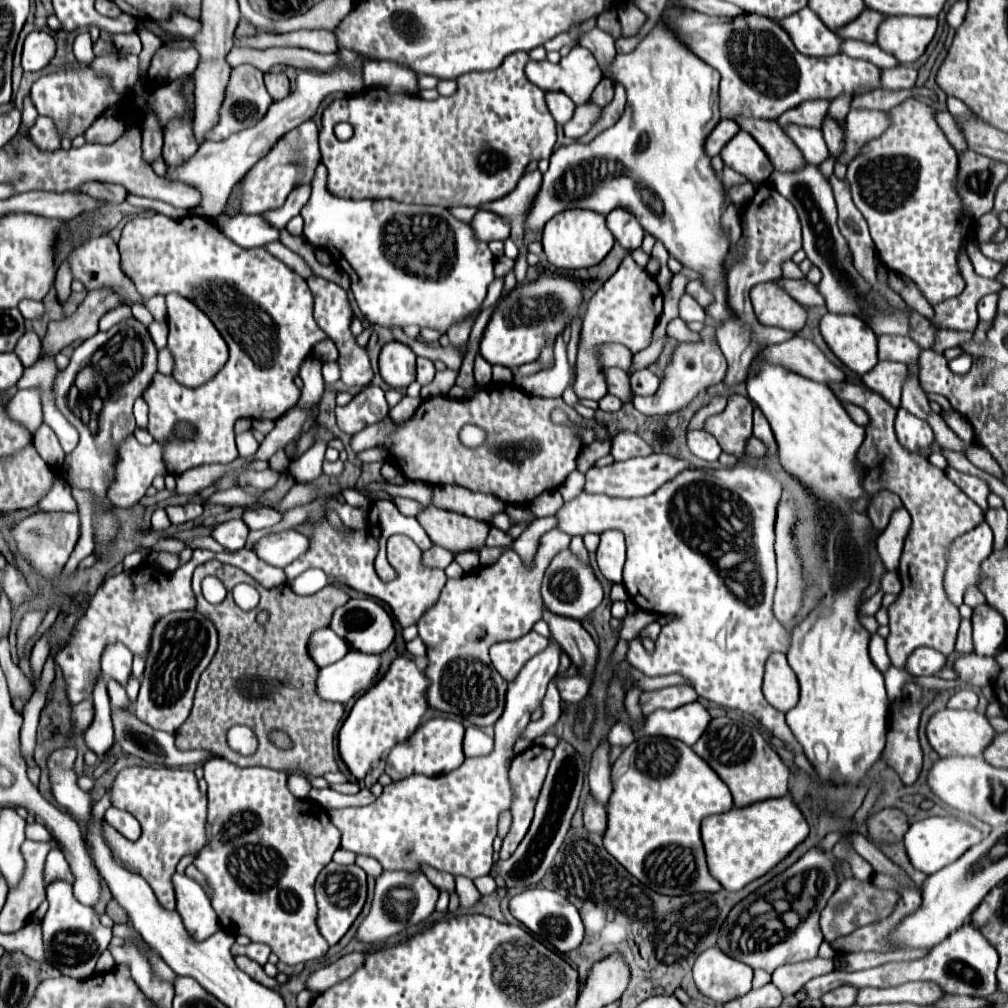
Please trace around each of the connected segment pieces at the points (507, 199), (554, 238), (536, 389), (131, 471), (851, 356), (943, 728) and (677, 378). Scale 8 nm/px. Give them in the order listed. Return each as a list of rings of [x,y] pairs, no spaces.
[[[533,171],[521,177],[521,181],[517,183],[515,191],[509,195],[493,201],[489,205],[483,205],[481,209],[489,209],[497,215],[501,215],[505,221],[511,223],[511,237],[513,241],[519,245],[519,249],[523,251],[523,231],[525,231],[525,217],[531,211],[533,199],[535,195],[539,195],[539,187],[541,187],[540,171]]]
[[[587,209],[561,211],[553,219],[549,219],[543,229],[543,251],[549,263],[553,263],[559,269],[593,267],[603,261],[603,257],[611,251],[613,243],[615,239],[605,225],[605,217]]]
[[[563,337],[555,339],[555,367],[547,371],[539,371],[535,375],[515,379],[517,385],[535,397],[561,397],[563,391],[577,379],[577,367],[569,365],[567,347]]]
[[[135,437],[127,439],[119,449],[117,479],[109,489],[109,499],[117,509],[133,507],[157,475],[169,475],[163,459],[163,443],[143,447]]]
[[[823,315],[821,335],[831,351],[855,373],[865,375],[877,365],[877,337],[853,315]]]
[[[943,709],[935,713],[927,725],[927,739],[931,747],[939,753],[939,757],[957,757],[957,755],[981,757],[983,751],[991,745],[993,737],[995,737],[995,729],[991,727],[989,719],[985,715],[979,715],[977,711]]]
[[[705,325],[699,335],[701,335],[701,341],[677,343],[671,355],[671,361],[663,371],[659,391],[649,397],[633,397],[633,405],[637,411],[641,411],[643,415],[671,415],[687,407],[693,401],[693,397],[697,397],[707,387],[723,381],[727,371],[727,361],[723,359],[723,353],[719,351],[719,343],[715,339],[715,327]]]

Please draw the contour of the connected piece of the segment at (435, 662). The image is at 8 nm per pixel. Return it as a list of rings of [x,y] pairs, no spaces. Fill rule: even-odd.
[[[551,529],[541,537],[539,549],[529,565],[525,565],[515,551],[505,551],[497,563],[479,567],[461,579],[447,581],[439,601],[417,621],[419,637],[427,645],[429,667],[425,675],[431,679],[427,703],[433,709],[463,715],[479,727],[495,725],[505,709],[507,681],[493,667],[489,647],[497,641],[523,637],[541,619],[543,599],[539,587],[543,573],[551,557],[569,547],[569,541],[569,535]],[[481,609],[485,611],[485,619]]]

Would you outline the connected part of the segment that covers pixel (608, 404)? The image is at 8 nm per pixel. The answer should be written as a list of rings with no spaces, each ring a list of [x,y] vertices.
[[[605,395],[601,401],[599,401],[599,409],[601,411],[619,411],[621,409],[621,399],[617,399],[615,395]]]

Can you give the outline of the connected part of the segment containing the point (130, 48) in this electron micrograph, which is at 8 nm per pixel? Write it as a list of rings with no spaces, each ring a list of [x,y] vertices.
[[[133,31],[133,33],[127,33],[127,35],[115,35],[113,45],[117,47],[117,51],[123,51],[123,53],[133,53],[133,55],[139,55],[139,51],[141,51],[141,45],[139,45],[139,35],[137,35],[135,31]]]

